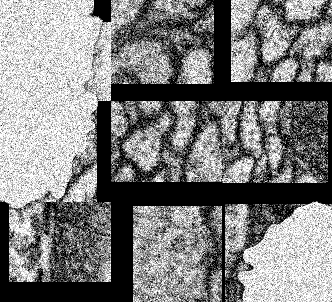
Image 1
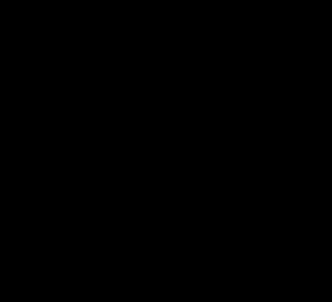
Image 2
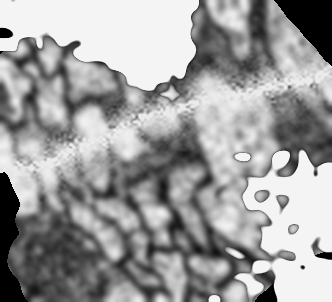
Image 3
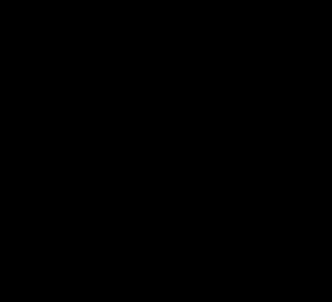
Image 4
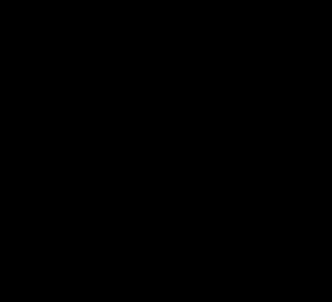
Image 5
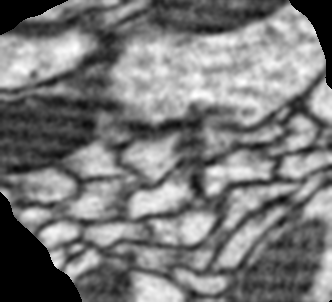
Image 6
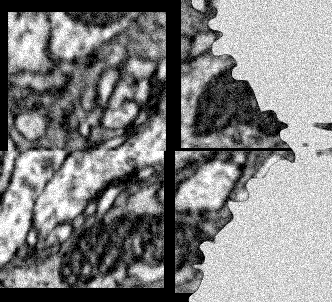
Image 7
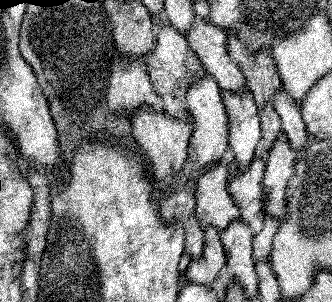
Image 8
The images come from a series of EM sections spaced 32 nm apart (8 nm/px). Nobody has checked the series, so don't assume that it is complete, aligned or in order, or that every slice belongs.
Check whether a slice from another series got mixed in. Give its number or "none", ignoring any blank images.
7

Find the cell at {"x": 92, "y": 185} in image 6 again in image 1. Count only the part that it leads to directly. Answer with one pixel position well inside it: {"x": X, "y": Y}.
{"x": 275, "y": 37}

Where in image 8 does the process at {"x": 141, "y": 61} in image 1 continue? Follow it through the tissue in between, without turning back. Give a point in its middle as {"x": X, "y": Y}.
{"x": 165, "y": 145}

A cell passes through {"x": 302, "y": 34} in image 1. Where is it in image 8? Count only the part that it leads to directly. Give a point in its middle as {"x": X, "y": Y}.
{"x": 206, "y": 42}

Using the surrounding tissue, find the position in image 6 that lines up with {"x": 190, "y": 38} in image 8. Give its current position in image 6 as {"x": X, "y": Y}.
{"x": 93, "y": 224}

